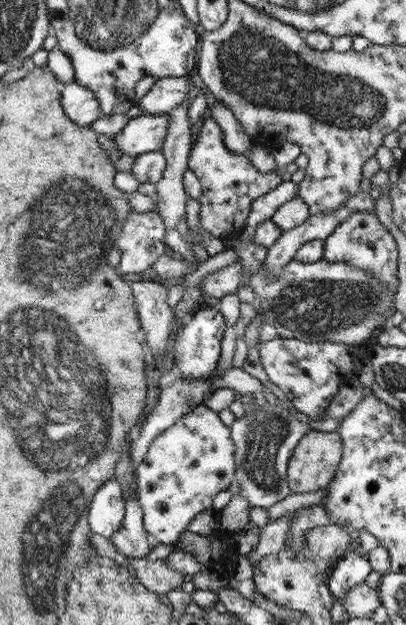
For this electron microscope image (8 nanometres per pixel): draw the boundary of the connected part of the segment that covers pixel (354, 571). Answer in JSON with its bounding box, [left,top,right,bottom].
[327,552,374,603]

